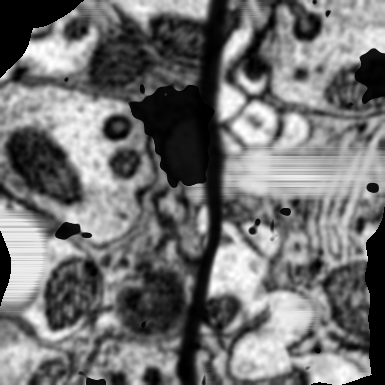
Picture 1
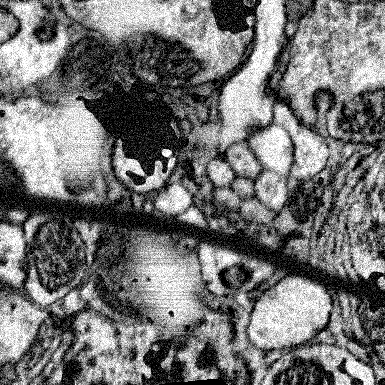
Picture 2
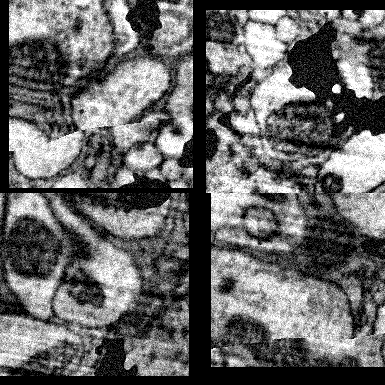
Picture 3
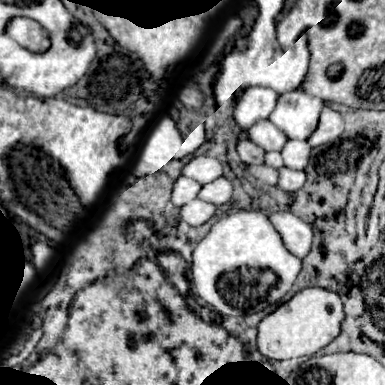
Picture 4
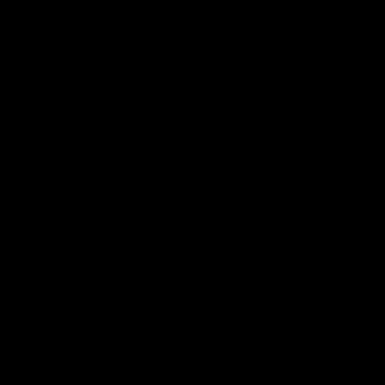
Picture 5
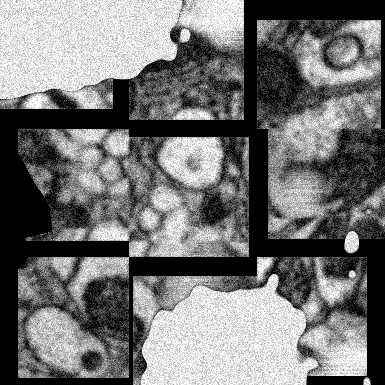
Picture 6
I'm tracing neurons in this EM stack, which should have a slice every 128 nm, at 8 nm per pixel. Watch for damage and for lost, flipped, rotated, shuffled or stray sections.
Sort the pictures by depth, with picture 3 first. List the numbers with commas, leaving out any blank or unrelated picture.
3, 6, 4, 1, 2

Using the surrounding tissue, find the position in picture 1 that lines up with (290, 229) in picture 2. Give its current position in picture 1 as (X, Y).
(272, 196)

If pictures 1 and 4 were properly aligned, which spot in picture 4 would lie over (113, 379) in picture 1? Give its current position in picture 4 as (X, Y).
(83, 342)

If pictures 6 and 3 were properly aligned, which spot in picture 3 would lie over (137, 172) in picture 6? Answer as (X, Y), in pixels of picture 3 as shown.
(88, 159)

